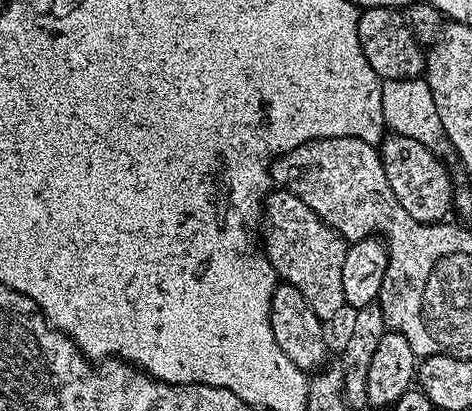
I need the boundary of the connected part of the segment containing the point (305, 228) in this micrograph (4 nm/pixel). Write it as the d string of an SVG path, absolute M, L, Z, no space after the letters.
M276 187L264 198L262 210L262 248L264 253L268 256L268 261L272 264L277 278L283 284L298 287L298 291L302 291L302 299L306 299L306 303L310 303L314 315L318 315L321 322L329 323L328 321L334 320L340 312L345 312L346 306L342 295L342 262L346 260L348 247L349 242L338 236L318 214L310 211L310 207L306 207L306 203L302 203L302 199L298 199L298 195L287 193L286 190Z

